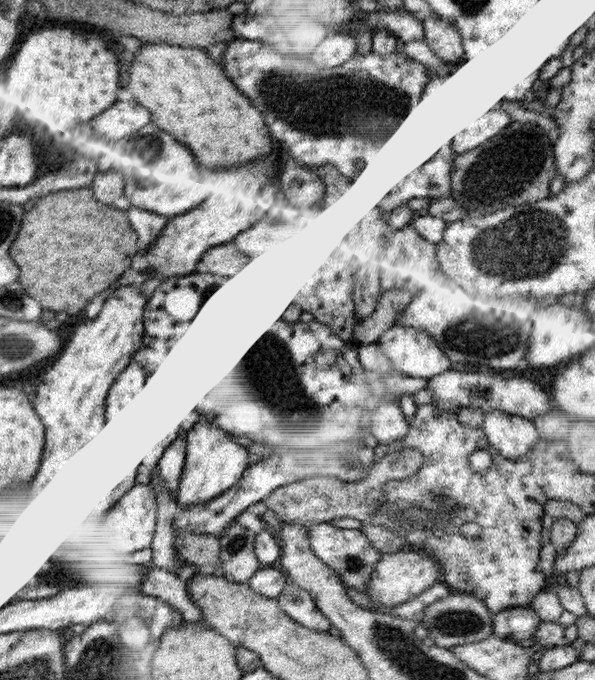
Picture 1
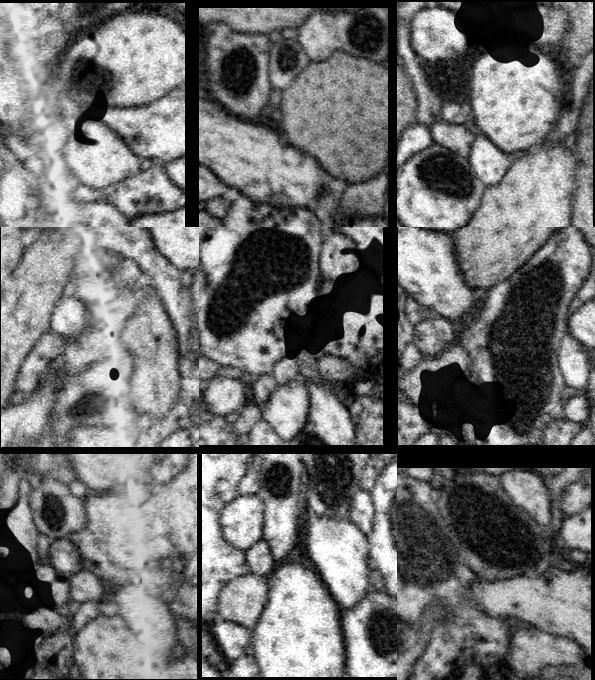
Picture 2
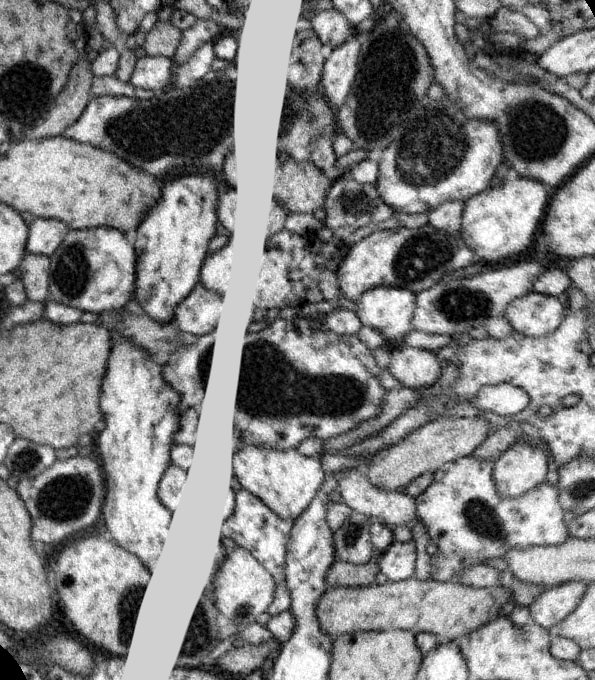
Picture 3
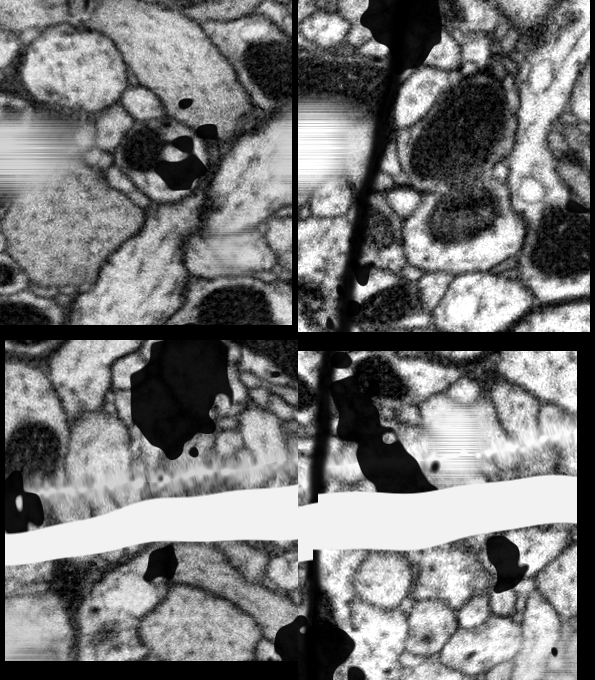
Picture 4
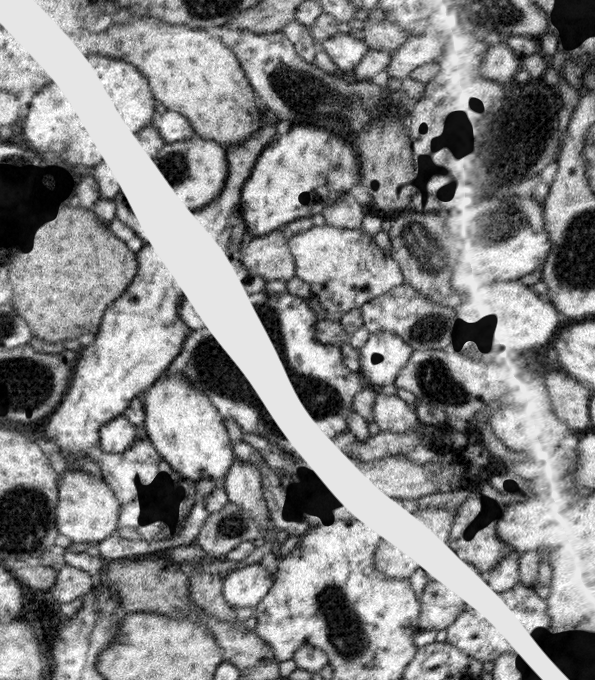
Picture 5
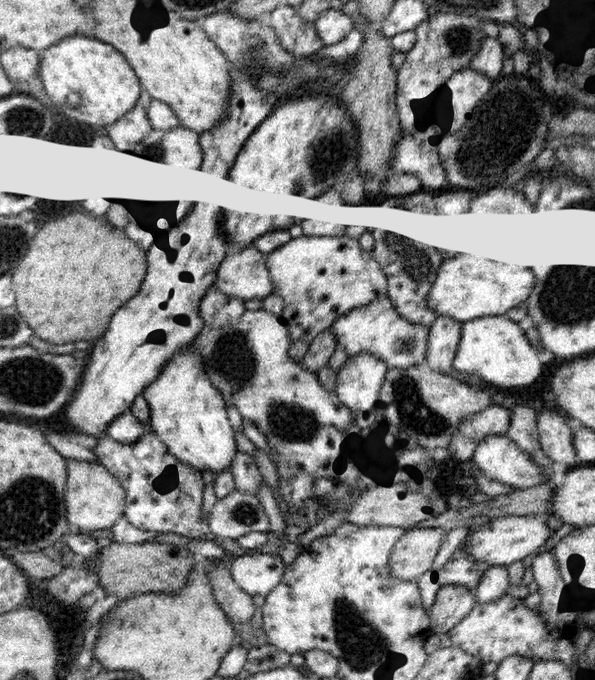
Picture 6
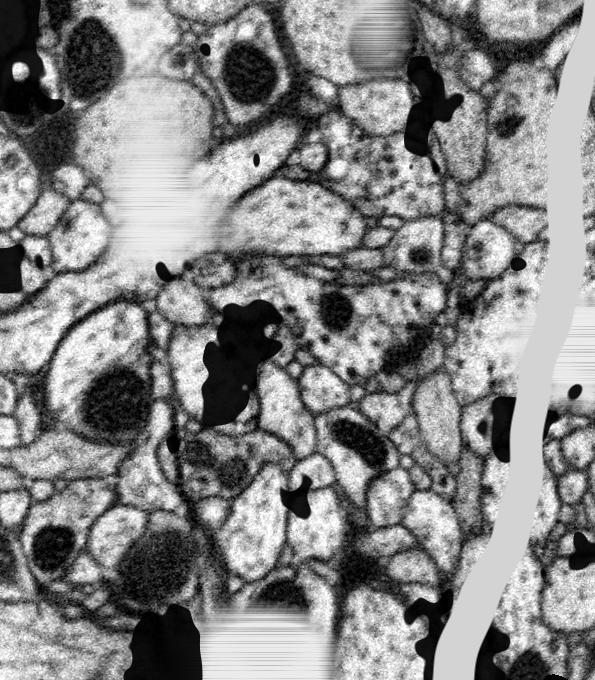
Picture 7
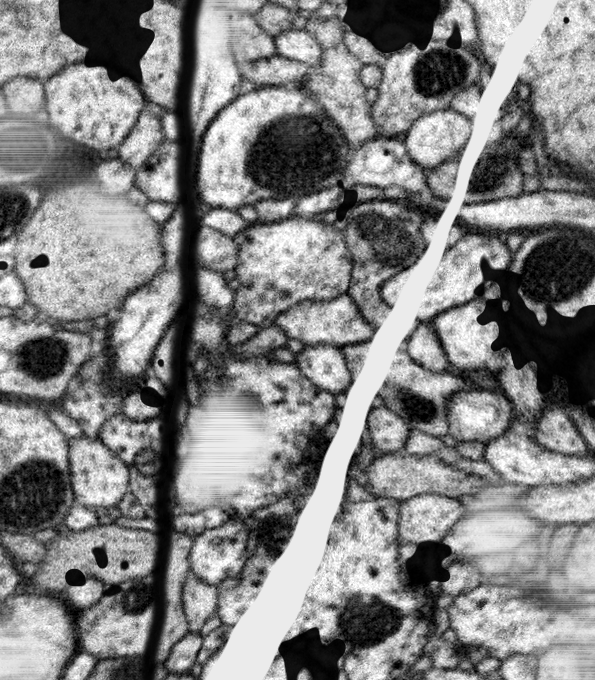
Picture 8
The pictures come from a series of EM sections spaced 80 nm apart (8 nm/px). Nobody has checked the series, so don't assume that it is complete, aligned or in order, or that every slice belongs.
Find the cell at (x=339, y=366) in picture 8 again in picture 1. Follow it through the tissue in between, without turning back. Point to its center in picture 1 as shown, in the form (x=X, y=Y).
(x=409, y=352)

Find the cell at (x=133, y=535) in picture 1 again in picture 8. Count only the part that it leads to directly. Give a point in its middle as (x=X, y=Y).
(x=98, y=479)

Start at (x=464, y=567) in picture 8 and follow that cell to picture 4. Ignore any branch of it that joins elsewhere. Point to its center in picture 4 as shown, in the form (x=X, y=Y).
(x=432, y=624)

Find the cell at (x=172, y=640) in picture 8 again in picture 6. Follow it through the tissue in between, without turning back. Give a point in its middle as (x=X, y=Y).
(x=176, y=642)

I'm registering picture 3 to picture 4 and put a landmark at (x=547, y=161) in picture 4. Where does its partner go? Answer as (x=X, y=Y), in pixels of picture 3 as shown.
(x=467, y=66)

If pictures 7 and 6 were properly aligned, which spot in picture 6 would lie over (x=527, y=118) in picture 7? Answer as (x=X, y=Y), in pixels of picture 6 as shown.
(x=136, y=632)

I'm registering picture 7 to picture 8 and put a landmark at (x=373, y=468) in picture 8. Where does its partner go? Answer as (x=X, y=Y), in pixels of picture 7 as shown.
(x=422, y=394)

